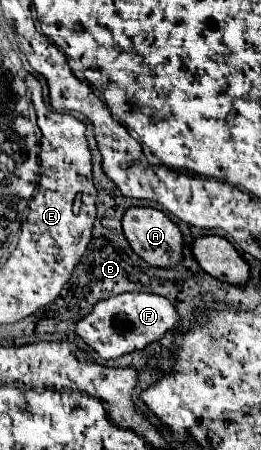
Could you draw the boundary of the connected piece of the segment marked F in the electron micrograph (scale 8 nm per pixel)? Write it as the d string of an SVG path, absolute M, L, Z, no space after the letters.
M122 293L96 303L94 309L76 325L76 333L94 351L98 351L102 359L118 359L126 353L144 349L146 345L162 339L168 331L178 329L178 325L178 311L166 297L152 293Z

